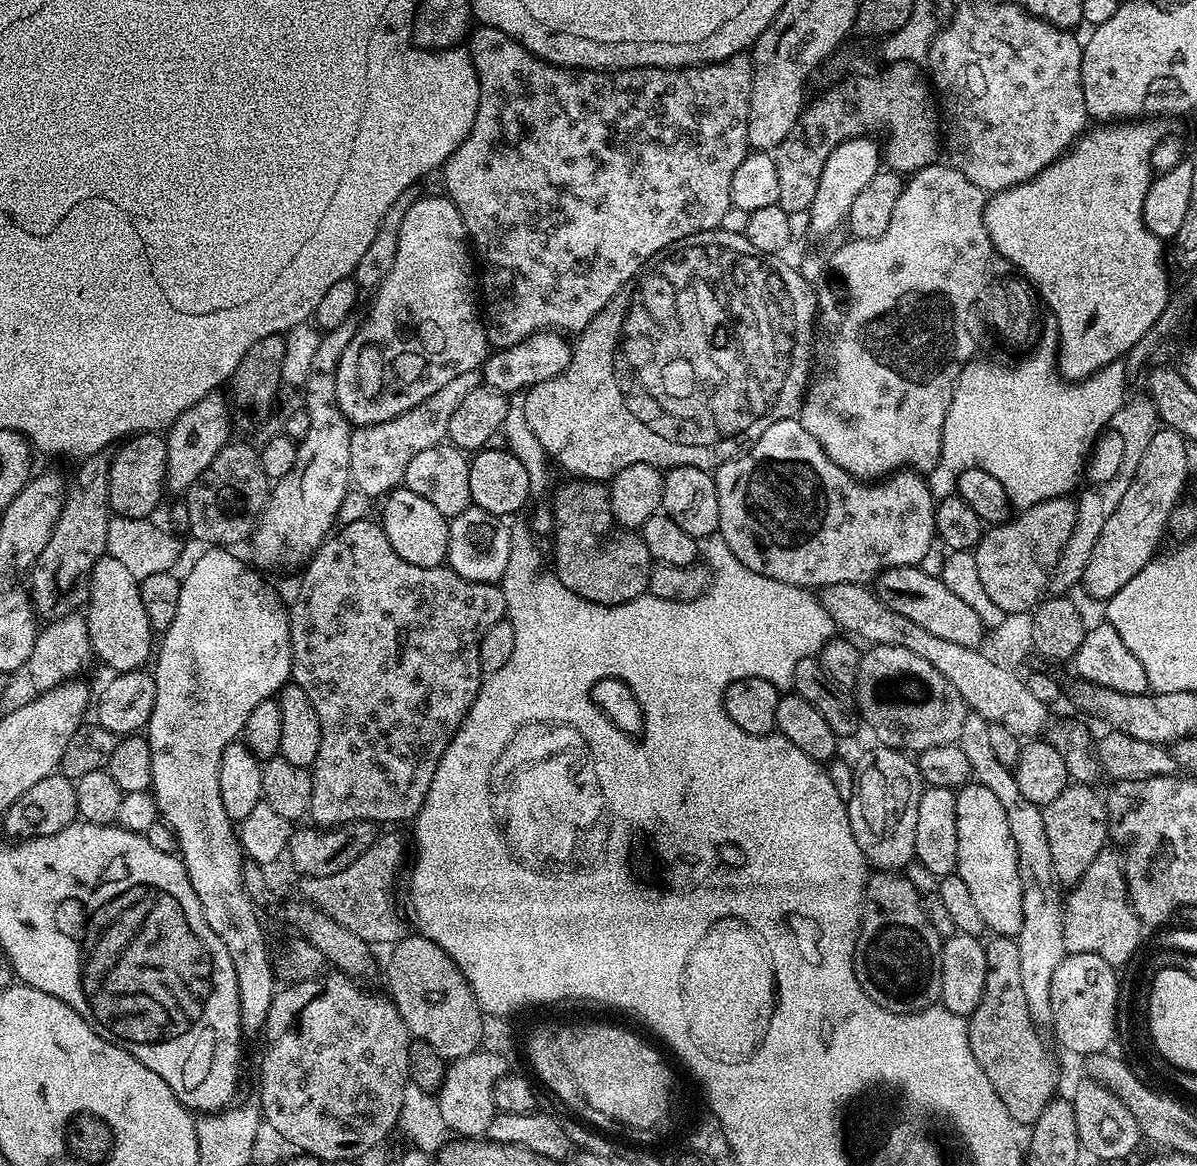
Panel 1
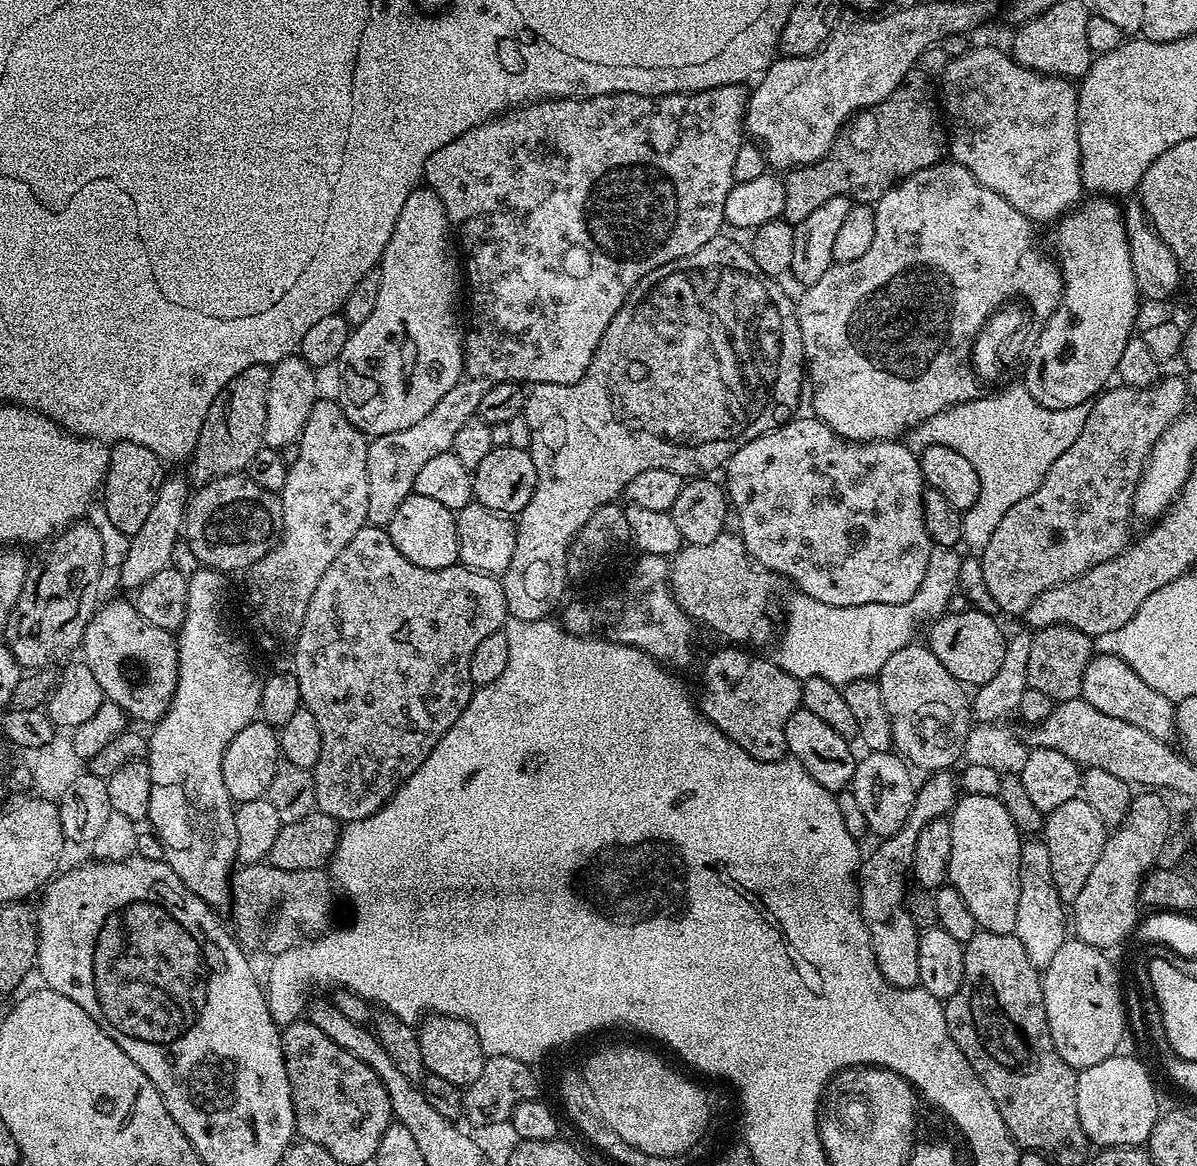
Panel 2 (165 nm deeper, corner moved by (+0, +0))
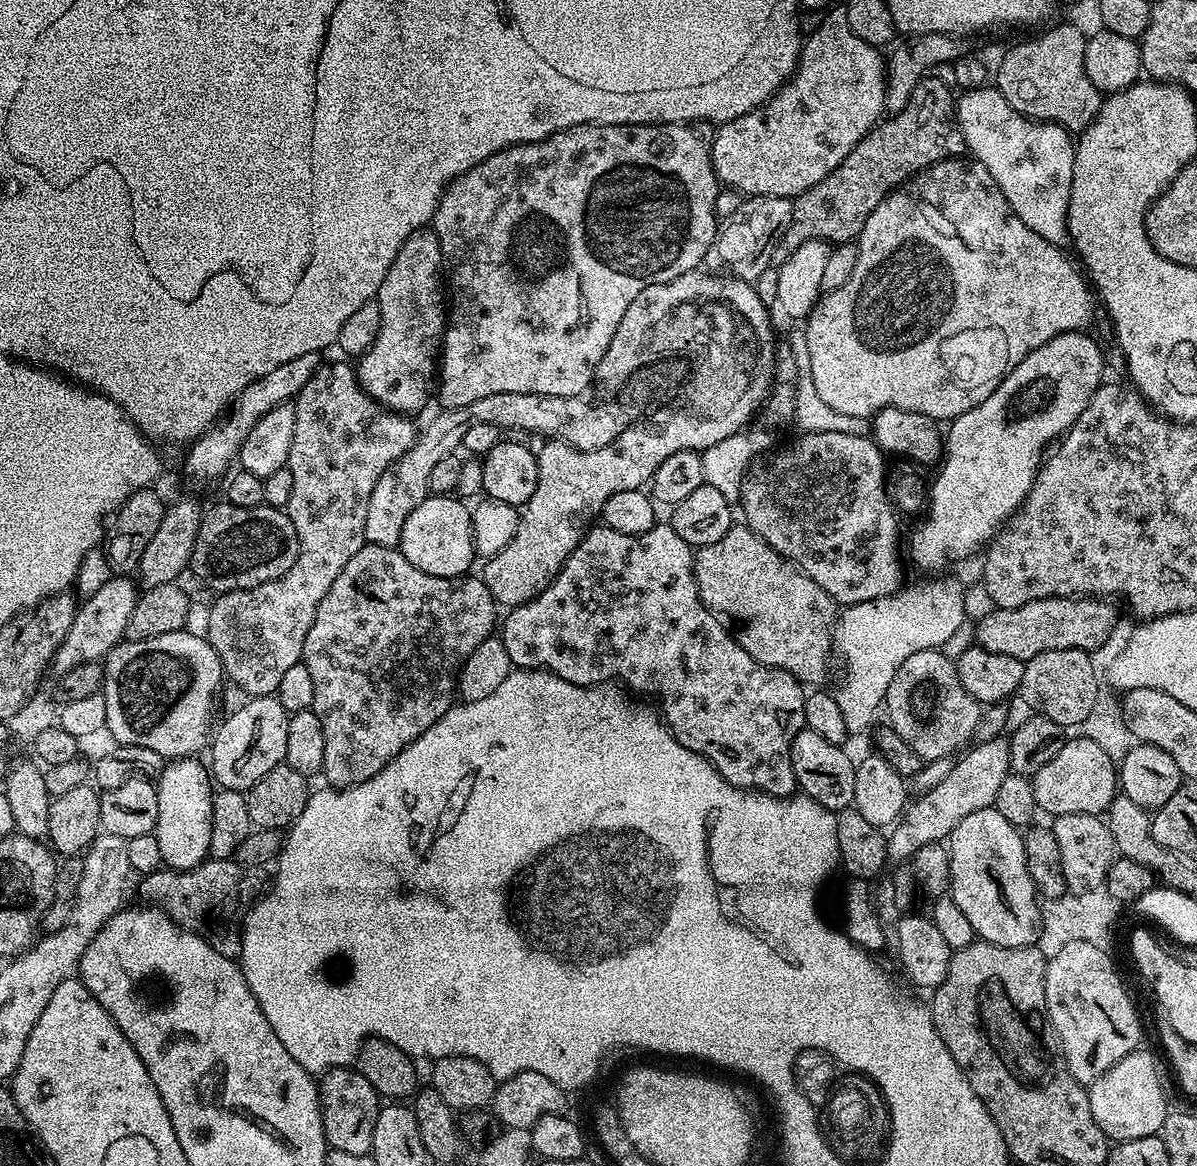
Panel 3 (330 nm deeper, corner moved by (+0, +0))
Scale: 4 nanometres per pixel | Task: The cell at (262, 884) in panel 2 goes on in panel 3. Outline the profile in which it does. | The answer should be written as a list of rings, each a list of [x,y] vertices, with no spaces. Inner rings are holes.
[[[211,858],[193,868],[152,872],[139,881],[140,896],[144,899],[141,901],[159,908],[171,920],[183,924],[186,928],[193,930],[209,928],[216,935],[214,938],[211,937],[212,947],[217,948],[224,956],[236,958],[240,954],[240,932],[232,929],[231,922],[224,919],[257,899],[256,880],[248,872],[251,871],[245,865],[237,864],[235,859]]]

